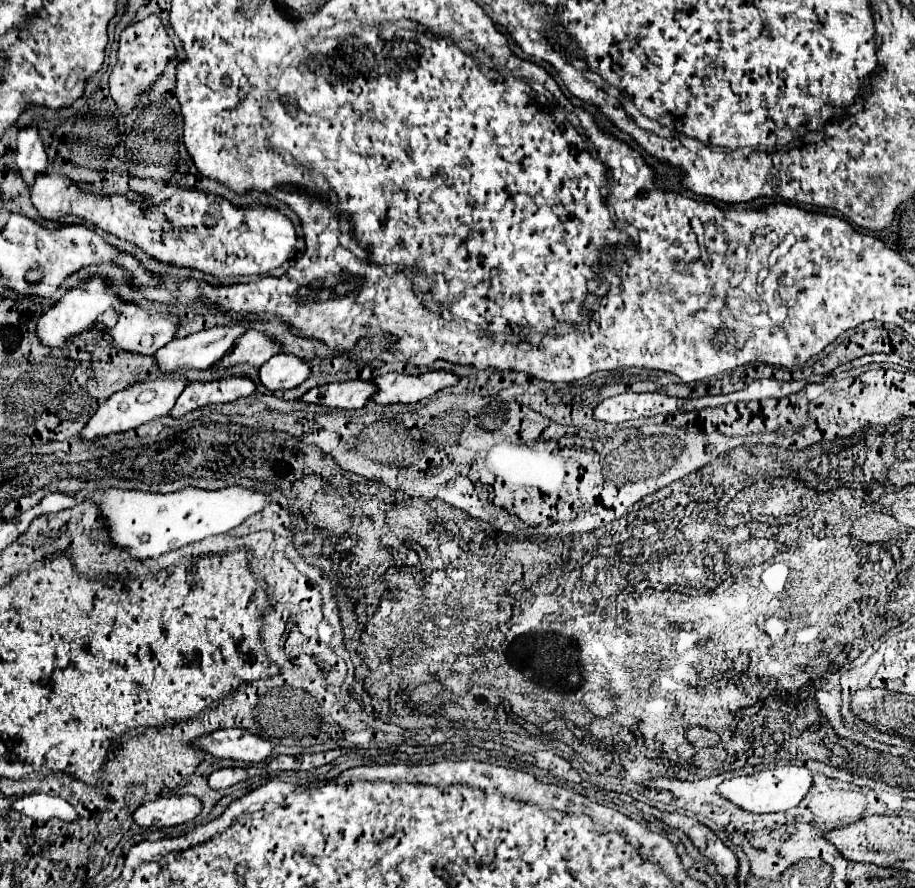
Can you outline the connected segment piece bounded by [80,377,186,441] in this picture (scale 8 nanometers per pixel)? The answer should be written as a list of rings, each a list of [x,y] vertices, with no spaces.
[[[156,379],[156,381],[146,381],[146,383],[134,383],[126,387],[124,391],[114,393],[104,405],[98,407],[98,411],[92,415],[92,419],[86,423],[86,427],[80,431],[80,437],[84,441],[96,441],[100,437],[112,435],[112,433],[124,433],[128,429],[136,429],[152,419],[158,419],[166,415],[174,403],[176,395],[180,395],[182,387],[186,385],[186,379]]]

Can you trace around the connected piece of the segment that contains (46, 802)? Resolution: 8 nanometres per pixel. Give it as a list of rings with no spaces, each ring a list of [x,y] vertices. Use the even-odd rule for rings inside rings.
[[[34,793],[34,795],[20,797],[10,807],[36,821],[48,821],[54,817],[66,823],[78,821],[78,813],[74,811],[74,807],[70,807],[70,803],[66,803],[62,797],[54,797],[46,793]]]

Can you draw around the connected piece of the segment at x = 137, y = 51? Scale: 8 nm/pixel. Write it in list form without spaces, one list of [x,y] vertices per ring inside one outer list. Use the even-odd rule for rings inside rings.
[[[148,15],[142,21],[128,25],[120,35],[118,63],[110,73],[110,95],[116,107],[128,115],[138,105],[138,99],[154,85],[154,81],[164,73],[166,65],[176,57],[176,47],[166,33],[158,15]]]

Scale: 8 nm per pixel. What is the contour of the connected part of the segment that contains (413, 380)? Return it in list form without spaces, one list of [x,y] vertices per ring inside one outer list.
[[[428,371],[422,375],[400,375],[388,373],[374,377],[372,383],[376,385],[376,393],[372,395],[372,403],[378,405],[392,405],[392,403],[418,403],[426,397],[432,397],[436,391],[456,385],[458,377],[448,371]]]

